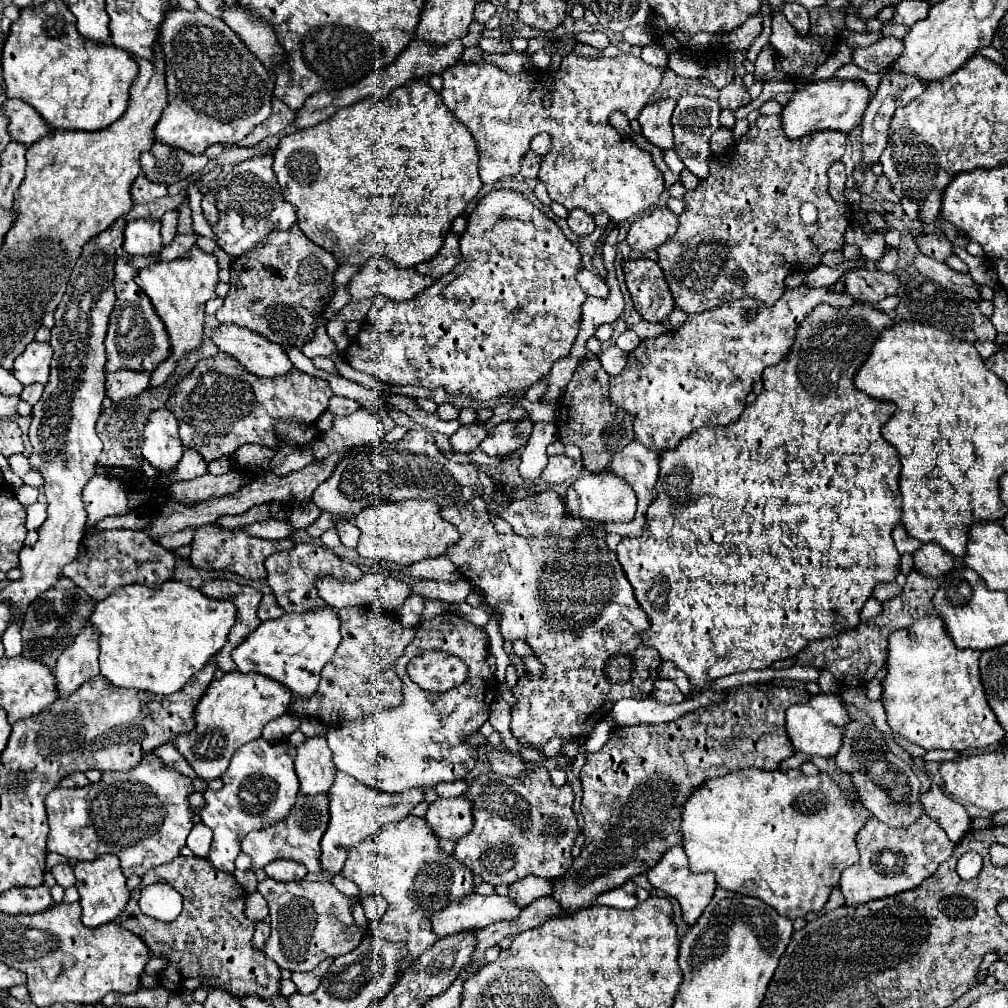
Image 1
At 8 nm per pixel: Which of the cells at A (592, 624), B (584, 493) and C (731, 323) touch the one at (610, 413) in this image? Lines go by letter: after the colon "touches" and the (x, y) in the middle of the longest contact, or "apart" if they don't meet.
A: apart
B: touches (596, 472)
C: touches (620, 408)

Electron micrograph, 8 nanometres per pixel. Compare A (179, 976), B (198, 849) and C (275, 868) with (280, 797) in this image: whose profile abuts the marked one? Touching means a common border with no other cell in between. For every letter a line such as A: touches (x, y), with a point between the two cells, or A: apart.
A: touches (217, 868)
B: touches (212, 836)
C: apart

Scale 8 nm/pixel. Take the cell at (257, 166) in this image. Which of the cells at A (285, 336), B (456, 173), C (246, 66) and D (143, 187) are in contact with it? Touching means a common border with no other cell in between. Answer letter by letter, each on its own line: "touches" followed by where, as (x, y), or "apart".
A: touches (266, 240)
B: touches (281, 191)
C: apart
D: apart

